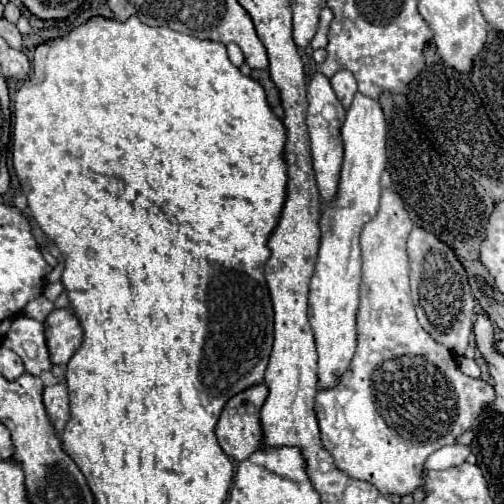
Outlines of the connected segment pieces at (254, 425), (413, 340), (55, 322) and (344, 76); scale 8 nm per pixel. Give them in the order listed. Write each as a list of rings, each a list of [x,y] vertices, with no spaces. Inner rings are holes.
[[[256,385],[256,387],[250,387],[242,393],[234,395],[226,403],[226,407],[220,415],[220,421],[216,425],[216,437],[218,437],[218,443],[220,443],[222,451],[228,457],[232,457],[236,461],[244,461],[246,457],[250,457],[262,445],[264,435],[262,435],[262,425],[260,425],[260,409],[262,409],[266,397],[268,397],[268,387],[266,385]]]
[[[382,189],[382,197],[380,197],[380,209],[378,213],[364,225],[362,233],[360,233],[360,247],[362,247],[362,285],[360,285],[360,307],[358,307],[358,315],[356,315],[356,331],[358,331],[358,347],[354,353],[354,359],[350,363],[350,373],[344,373],[340,379],[340,385],[336,389],[328,389],[328,391],[320,391],[316,395],[316,417],[320,423],[320,433],[322,433],[322,445],[332,453],[338,469],[342,469],[346,475],[354,477],[354,479],[362,479],[372,483],[382,495],[412,495],[414,491],[422,489],[424,491],[424,463],[428,459],[428,455],[432,455],[434,451],[438,451],[444,445],[454,445],[456,439],[470,427],[476,425],[478,417],[482,415],[482,411],[494,401],[496,393],[494,387],[482,379],[472,379],[468,375],[464,375],[458,369],[458,363],[454,359],[454,355],[450,353],[448,347],[444,347],[442,343],[434,341],[430,337],[430,333],[426,333],[422,329],[422,325],[416,319],[416,311],[410,299],[410,285],[408,285],[408,273],[410,273],[410,265],[408,265],[408,253],[406,253],[406,239],[408,233],[413,228],[410,221],[408,211],[404,209],[404,203],[400,199],[400,195],[394,189]]]
[[[70,307],[54,309],[50,317],[46,317],[44,327],[46,327],[46,341],[50,347],[52,363],[54,365],[68,363],[70,357],[82,345],[82,327],[76,313]]]
[[[342,69],[342,71],[338,71],[336,75],[330,77],[330,83],[332,83],[332,89],[334,89],[336,97],[340,99],[340,103],[348,109],[350,103],[352,103],[354,93],[356,93],[356,79],[354,79],[354,75],[350,71]]]

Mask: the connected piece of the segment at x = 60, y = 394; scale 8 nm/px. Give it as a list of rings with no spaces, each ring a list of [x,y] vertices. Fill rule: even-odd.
[[[58,383],[54,387],[46,387],[44,389],[44,407],[48,411],[48,417],[50,417],[56,433],[60,435],[64,425],[70,419],[70,403],[68,403],[68,389],[66,389],[66,385]]]

